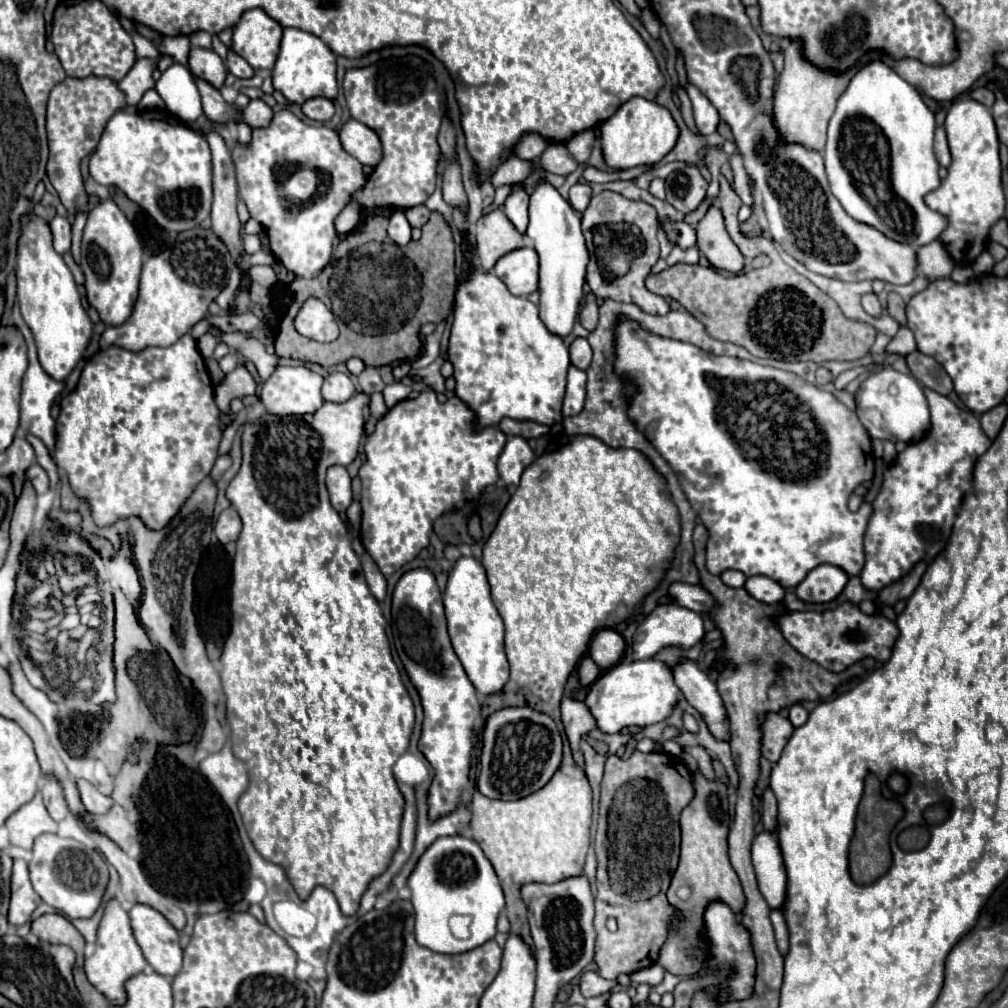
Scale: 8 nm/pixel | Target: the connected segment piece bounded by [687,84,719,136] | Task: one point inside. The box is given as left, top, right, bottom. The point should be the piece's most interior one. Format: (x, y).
(706, 116)

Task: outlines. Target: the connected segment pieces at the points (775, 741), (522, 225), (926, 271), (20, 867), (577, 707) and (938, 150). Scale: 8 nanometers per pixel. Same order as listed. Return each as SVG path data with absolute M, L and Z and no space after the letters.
M767 714L761 730L763 730L763 748L761 748L763 756L775 764L795 728L789 722L789 718L783 718L781 714Z
M513 184L511 194L507 196L505 204L503 204L503 212L507 214L507 218L513 222L513 226L523 234L527 228L527 208L529 208L529 194L523 190L521 184Z
M935 240L927 246L921 246L917 250L917 270L919 270L919 274L923 274L929 280L951 276L953 264L949 266L947 250L943 248L943 244L939 240Z
M17 858L13 860L13 872L11 872L11 906L9 906L9 922L19 926L25 924L33 910L41 904L41 898L35 894L31 880L29 880L29 868L27 862Z
M563 698L561 702L561 720L563 720L563 728L571 746L571 754L573 760L585 768L585 760L583 760L583 752L581 752L581 734L589 732L593 728L597 728L595 718L591 716L591 710L583 704L583 702L575 702L571 698Z
M939 126L935 130L935 156L937 156L937 162L941 166L947 168L951 164L951 154L949 154L949 146L947 146L947 138L945 138L943 126Z

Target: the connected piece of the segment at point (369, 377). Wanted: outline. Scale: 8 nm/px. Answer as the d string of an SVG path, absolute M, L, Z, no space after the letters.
M365 368L359 374L359 386L365 394L373 394L373 392L381 392L385 388L385 382L381 380L377 368Z

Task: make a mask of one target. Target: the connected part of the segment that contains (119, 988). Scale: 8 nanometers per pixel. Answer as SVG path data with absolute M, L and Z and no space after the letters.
M111 900L105 906L99 932L97 932L97 950L91 958L85 958L85 972L89 982L103 994L125 994L125 982L131 976L137 976L147 970L147 962L141 954L141 948L135 942L135 936L131 932L129 916L121 908L117 900Z

